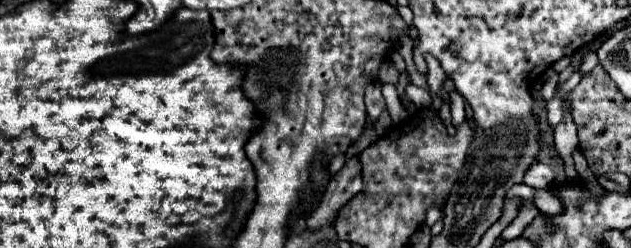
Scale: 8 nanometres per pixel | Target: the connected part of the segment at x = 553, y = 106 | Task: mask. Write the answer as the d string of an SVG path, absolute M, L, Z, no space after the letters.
M560 92L554 94L554 98L546 104L546 118L548 118L548 126L554 130L560 122L562 122L562 98Z

